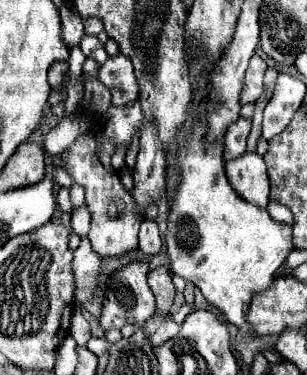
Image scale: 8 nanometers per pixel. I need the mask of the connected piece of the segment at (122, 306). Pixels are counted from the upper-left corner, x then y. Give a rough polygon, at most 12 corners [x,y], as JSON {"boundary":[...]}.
{"boundary":[[147,262],[109,280],[103,330],[143,326],[155,312]]}

